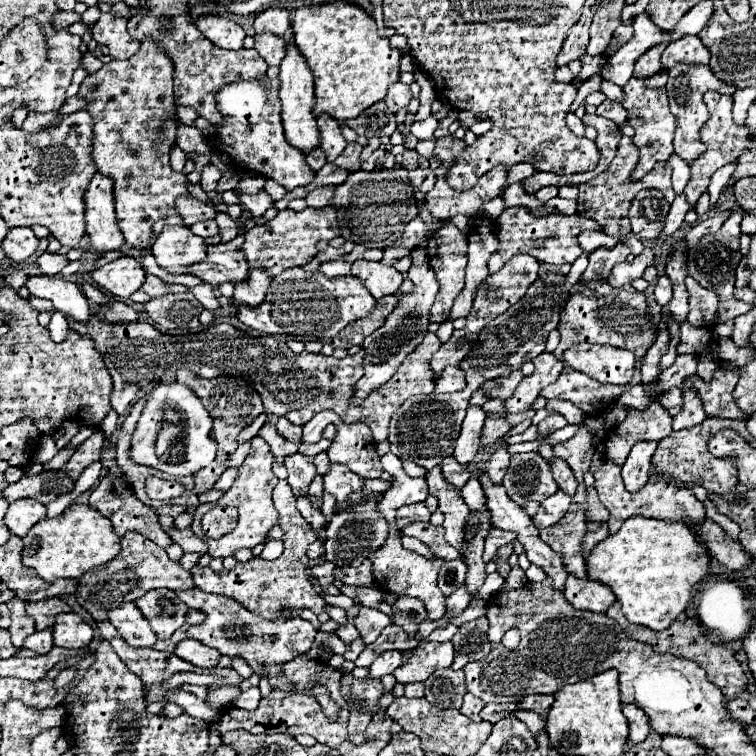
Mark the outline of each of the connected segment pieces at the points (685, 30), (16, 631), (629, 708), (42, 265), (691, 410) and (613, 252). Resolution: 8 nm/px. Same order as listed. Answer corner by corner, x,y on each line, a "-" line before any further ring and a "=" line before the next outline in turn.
699,2
695,8
691,8
691,10
681,18
681,22
677,24
677,28
673,28
673,30
669,32
667,42
679,40
681,36
689,36
689,34
699,34
711,14
713,14
713,2
=
11,598
6,603
11,612
11,632
13,632
13,646
21,648
23,640
35,632
33,618
27,616
26,603
19,598
=
625,704
623,706
623,714
625,718
629,720
629,738
627,738
627,744
629,746
635,746
635,744
641,744
647,734
649,734
649,720
645,716
645,712
633,704
=
45,252
45,254
39,256
37,268
39,268
39,272
45,274
45,276
57,276
67,264
69,264
69,260
67,260
65,254
51,254
51,252
=
681,386
681,390
683,390
683,410
681,410
681,414
677,414
673,418
673,430
685,430
685,428
697,426
697,424
701,424
701,420
707,418
701,398
697,396
695,388
=
619,244
615,248
599,248
595,252
589,254
589,266
587,270
583,272
581,276
581,282
583,284
589,284
591,280
595,278
601,278
601,276
609,276
613,264
619,264
619,262
625,262
625,258
631,254
631,248
625,246
625,244

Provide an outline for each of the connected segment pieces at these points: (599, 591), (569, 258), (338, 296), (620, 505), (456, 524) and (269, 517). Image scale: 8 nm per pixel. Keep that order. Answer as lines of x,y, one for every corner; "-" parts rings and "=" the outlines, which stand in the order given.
569,576
563,594
573,608
601,612
601,614
605,614
607,608
615,602
613,592
605,584
593,582
589,578
=
521,206
519,208
507,208
497,218
499,248
489,258
489,272
497,272
515,254
529,254
535,260
541,260
541,262
547,262
547,264
559,264
559,266
561,264
573,264
583,254
583,250
577,242
577,236
583,230
603,230
603,228
595,220
589,220
585,216
579,216
579,214
573,214
573,216
551,214
551,216
535,218
=
287,268
273,278
265,300
257,308
233,302
235,316
249,328
265,334
291,334
331,340
347,324
367,316
375,308
375,298
355,276
327,278
321,272
305,272
303,268
=
603,462
603,466
599,470
593,472
595,476
595,490
599,494
599,500
605,504
605,508
609,510
609,534
615,534
621,524
635,516
635,514
641,514
645,518
659,518
659,520
669,520
669,522
683,522
687,524
691,530
695,531
695,524
703,522
707,516
705,516
705,506
703,502
699,502
693,492
685,486
679,486
671,480
667,480
665,476
661,474
651,474
647,484
639,490
639,492
627,492
625,486
623,486
623,480
621,480
621,466
619,464
613,464
613,462
=
441,466
431,468
425,474
425,480
429,484
429,494
433,494
439,500
439,510
445,516
445,538
451,546
465,552
467,544
463,542
463,526
467,522
467,516
471,514
469,506
461,500
461,494
457,488
453,488
441,472
=
255,436
251,440
251,450
249,450
245,462
239,466
239,474
237,474
237,478
233,482
233,488
217,502
217,504
235,506
239,510
239,522
237,522
235,530
231,534
225,534
221,540
207,540
209,554
213,558
217,558
217,556
223,556
223,558
233,556
239,548
255,548
257,544
265,542
269,528
279,522
277,520
277,510
275,510
273,500
271,500
271,492
273,492
273,488
275,488
275,484
279,480
273,474
271,464
273,464
273,454
269,450
269,444
261,436

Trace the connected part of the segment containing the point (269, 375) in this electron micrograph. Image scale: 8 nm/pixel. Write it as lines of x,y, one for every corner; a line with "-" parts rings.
91,314
89,324
77,324
77,320
69,320
69,316
65,318
69,322
69,328
73,328
81,336
89,336
95,342
95,348
101,352
105,368
109,370
113,380
111,406
121,416
131,406
137,392
149,390
153,380
161,380
161,376
167,372
189,368
201,378
215,378
215,376
245,378
259,392
267,412
275,416
285,416
293,424
303,426
317,412
324,410
333,410
347,424
365,422
371,428
375,442
387,440
389,420
407,398
415,394
433,392
435,378
429,362
443,344
433,332
427,332
425,340
405,358
405,362
400,365
393,378
381,388
373,390
359,405
351,402
351,396
357,380
363,376
363,352
347,356
343,360
311,352
293,354
289,346
275,336
255,338
225,322
211,324
197,334
171,336
155,330
151,324
145,322
109,324
101,320
97,314

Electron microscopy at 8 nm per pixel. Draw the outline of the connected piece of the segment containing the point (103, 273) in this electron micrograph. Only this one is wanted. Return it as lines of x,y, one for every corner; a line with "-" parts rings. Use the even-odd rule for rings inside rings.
117,258
101,268
91,270
91,278
97,286
111,292
115,298
129,298
145,282
145,270
135,258

